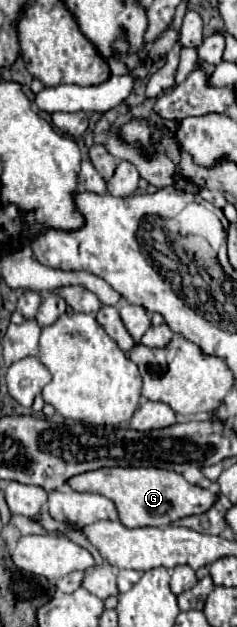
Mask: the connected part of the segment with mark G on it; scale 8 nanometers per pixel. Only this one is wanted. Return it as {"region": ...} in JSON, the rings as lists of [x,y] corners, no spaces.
{"region":[[[110,467],[80,473],[66,481],[74,491],[100,493],[114,501],[122,525],[126,527],[166,527],[176,519],[204,513],[216,501],[216,493],[190,485],[180,473],[154,467]]]}

